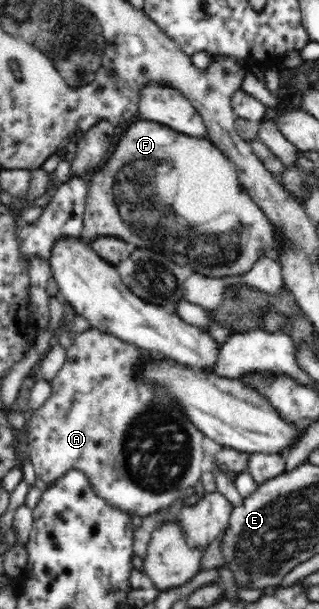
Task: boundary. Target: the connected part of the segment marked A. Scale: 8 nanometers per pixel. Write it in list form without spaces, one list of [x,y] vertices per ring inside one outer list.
[[[93,327],[87,329],[87,331],[83,331],[83,333],[77,333],[73,337],[73,345],[66,351],[68,355],[65,358],[65,363],[63,363],[63,367],[57,371],[57,375],[51,381],[52,388],[49,399],[39,409],[33,411],[31,420],[27,422],[29,437],[28,453],[36,477],[42,479],[47,485],[53,485],[69,469],[80,469],[88,477],[90,486],[101,499],[104,499],[113,507],[118,507],[125,513],[139,515],[142,518],[149,517],[151,513],[157,513],[160,509],[165,509],[173,501],[177,501],[177,499],[182,498],[184,494],[191,491],[195,483],[201,479],[201,473],[203,473],[201,467],[203,467],[205,453],[201,445],[203,445],[203,439],[205,439],[204,433],[201,433],[199,428],[195,427],[189,421],[182,407],[176,401],[173,401],[164,389],[154,387],[154,385],[150,385],[150,381],[142,381],[142,379],[136,377],[136,371],[147,360],[165,360],[166,358],[161,357],[161,359],[156,359],[156,355],[143,352],[143,350],[135,348],[130,343],[121,341],[118,337]]]

